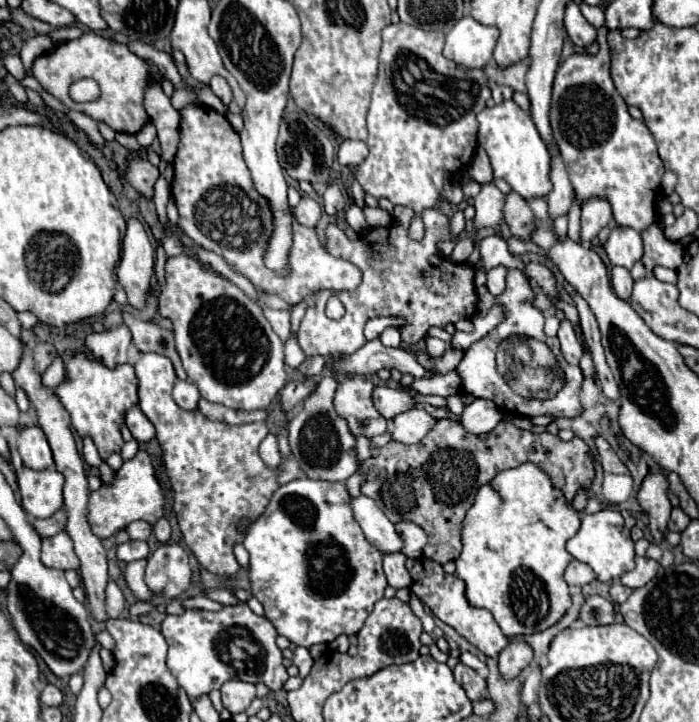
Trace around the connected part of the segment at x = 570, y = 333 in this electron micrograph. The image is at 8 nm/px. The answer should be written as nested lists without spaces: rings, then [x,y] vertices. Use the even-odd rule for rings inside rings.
[[[563,319],[561,321],[561,327],[559,327],[559,341],[561,341],[561,353],[563,357],[567,359],[567,363],[571,365],[579,365],[579,359],[583,355],[583,347],[581,343],[577,341],[577,335],[575,335],[575,329],[571,325],[569,319]]]

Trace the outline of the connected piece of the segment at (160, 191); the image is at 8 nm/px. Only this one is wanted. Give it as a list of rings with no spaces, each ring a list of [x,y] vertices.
[[[161,177],[161,179],[157,181],[157,185],[155,185],[155,199],[153,199],[153,201],[155,201],[155,209],[157,209],[157,213],[159,213],[163,225],[167,223],[165,205],[167,205],[167,201],[169,201],[169,193],[171,193],[171,187],[169,187],[169,183]]]

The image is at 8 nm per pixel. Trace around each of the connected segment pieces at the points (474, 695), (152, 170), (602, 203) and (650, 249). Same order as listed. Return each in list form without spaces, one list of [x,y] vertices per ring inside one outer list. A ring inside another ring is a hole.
[[[457,663],[457,667],[453,669],[453,673],[455,673],[455,681],[465,689],[465,693],[467,693],[467,697],[471,701],[481,699],[481,691],[487,687],[485,679],[481,679],[471,667],[467,667],[463,663]]]
[[[135,157],[129,163],[127,179],[145,199],[153,199],[153,185],[159,179],[159,169],[155,165],[151,165],[149,161]]]
[[[593,197],[583,205],[581,213],[581,241],[591,243],[597,233],[611,221],[611,205],[605,199]]]
[[[657,223],[645,229],[641,237],[645,243],[645,253],[641,261],[645,263],[647,273],[651,273],[655,265],[681,265],[683,247],[675,241],[669,241]]]

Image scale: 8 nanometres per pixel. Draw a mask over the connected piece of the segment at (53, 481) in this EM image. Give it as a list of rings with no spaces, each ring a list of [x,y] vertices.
[[[23,467],[17,477],[23,509],[31,517],[51,517],[63,507],[63,483],[65,477],[55,469],[33,471]]]

